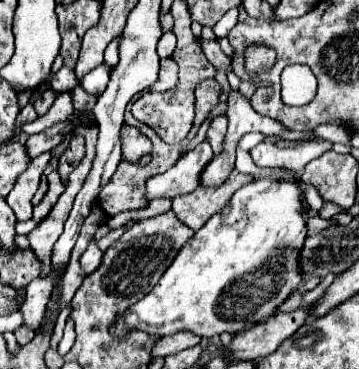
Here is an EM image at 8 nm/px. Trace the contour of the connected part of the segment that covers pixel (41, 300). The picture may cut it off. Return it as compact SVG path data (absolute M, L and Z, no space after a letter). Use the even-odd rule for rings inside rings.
M53 273L47 279L35 279L27 285L27 297L21 305L21 313L31 329L35 329L43 319L43 311L51 295L51 285L53 285Z

